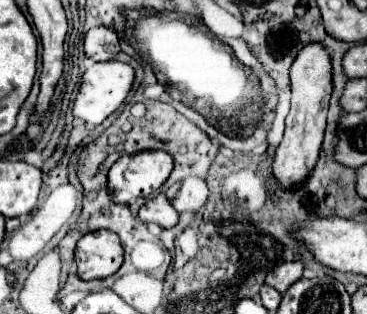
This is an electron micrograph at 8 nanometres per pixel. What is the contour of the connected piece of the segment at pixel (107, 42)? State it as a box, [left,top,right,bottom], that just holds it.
[84,27,120,63]

